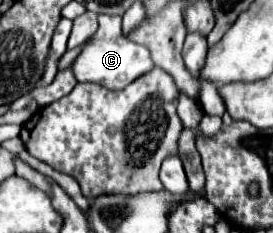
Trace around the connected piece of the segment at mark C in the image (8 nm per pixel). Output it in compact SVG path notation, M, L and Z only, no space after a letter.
M100 16L100 28L88 40L78 54L78 58L72 62L72 72L78 82L96 82L100 86L106 86L108 90L120 90L134 82L138 76L144 72L152 70L154 62L150 58L150 52L146 46L136 44L128 40L122 34L122 17L121 16Z

